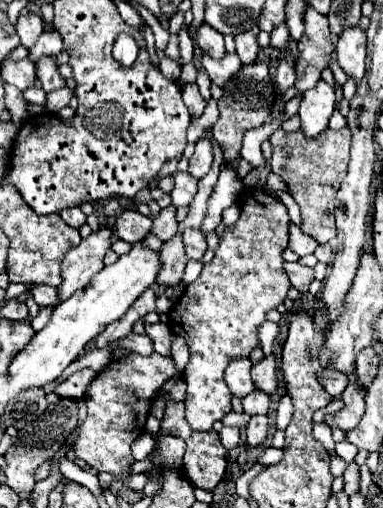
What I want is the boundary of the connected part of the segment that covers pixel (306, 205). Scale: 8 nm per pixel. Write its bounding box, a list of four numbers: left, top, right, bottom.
[270,127,350,243]

